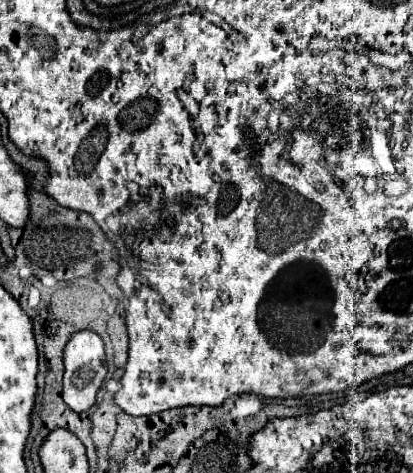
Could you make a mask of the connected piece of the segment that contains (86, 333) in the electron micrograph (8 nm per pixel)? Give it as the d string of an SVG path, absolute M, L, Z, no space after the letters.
M84 329L78 331L68 345L64 347L64 401L68 407L76 413L88 411L96 403L96 393L102 387L102 381L108 373L108 363L106 363L106 351L104 351L104 341L96 331Z

